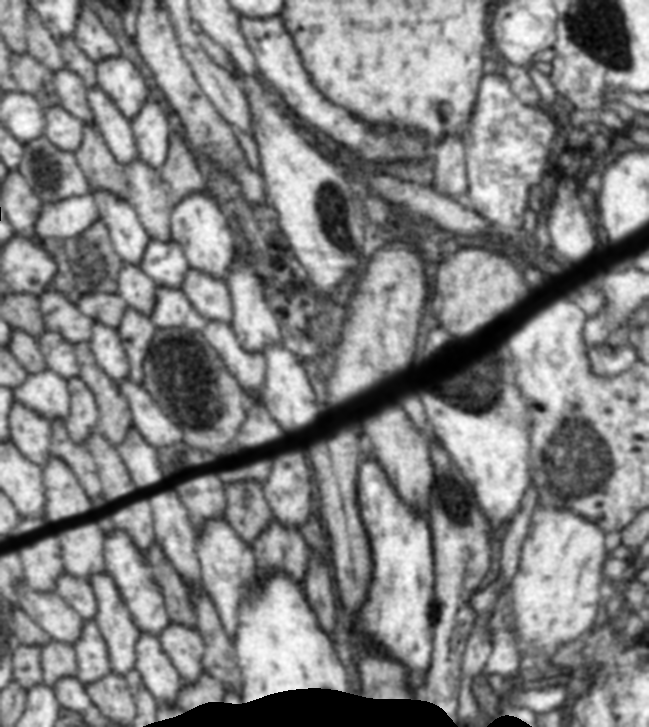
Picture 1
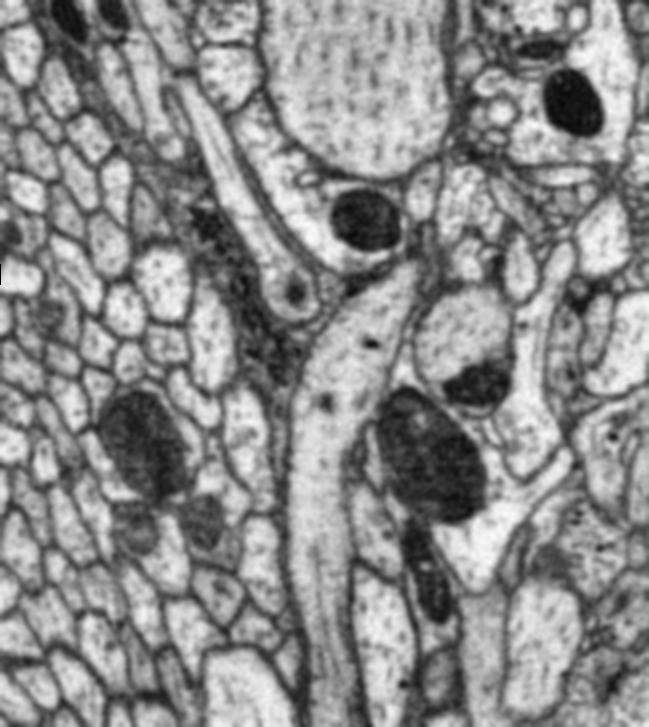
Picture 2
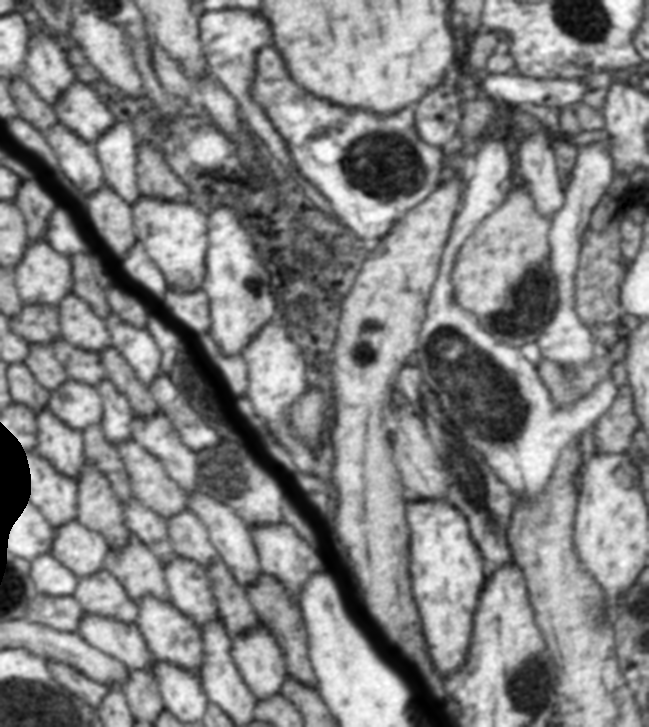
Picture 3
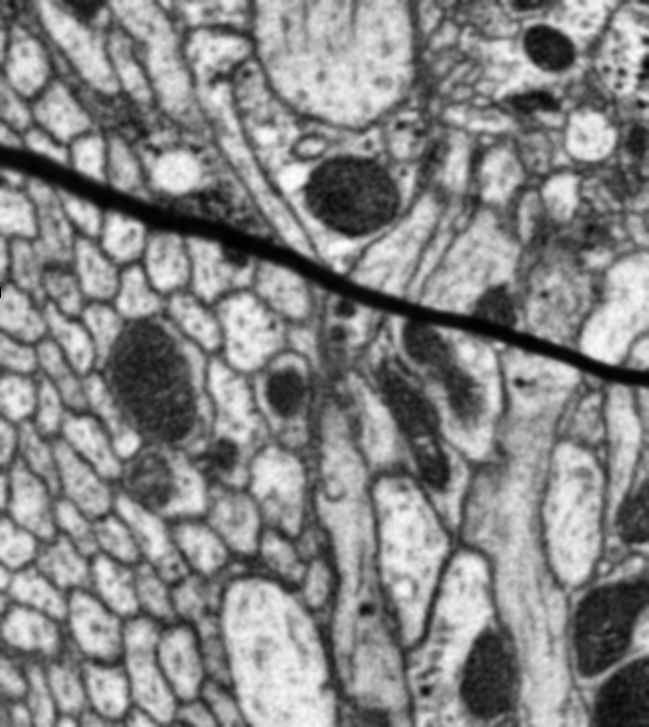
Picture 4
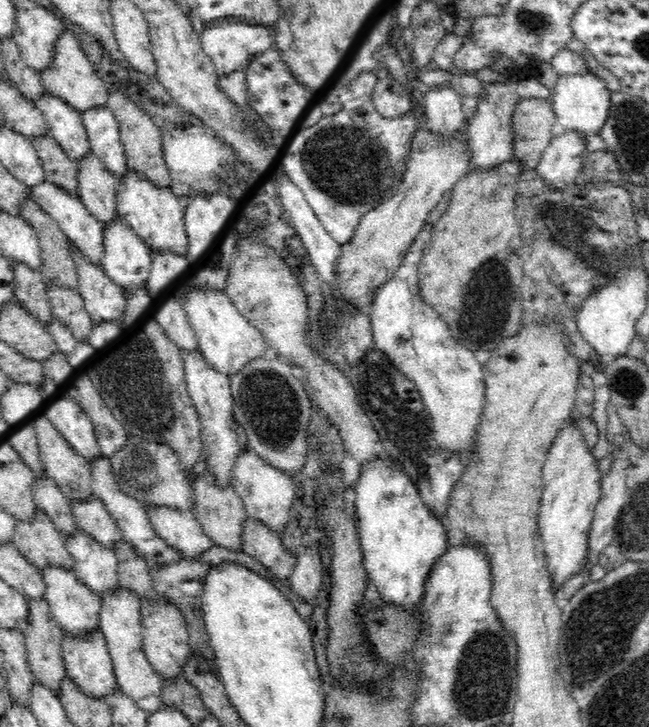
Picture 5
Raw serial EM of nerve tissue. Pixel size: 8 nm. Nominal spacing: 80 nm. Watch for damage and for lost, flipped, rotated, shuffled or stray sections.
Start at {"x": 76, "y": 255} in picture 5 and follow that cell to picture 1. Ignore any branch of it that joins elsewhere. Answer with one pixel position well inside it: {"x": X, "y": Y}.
{"x": 140, "y": 292}

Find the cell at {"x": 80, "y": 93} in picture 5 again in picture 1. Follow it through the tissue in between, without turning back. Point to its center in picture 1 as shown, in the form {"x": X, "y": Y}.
{"x": 119, "y": 78}

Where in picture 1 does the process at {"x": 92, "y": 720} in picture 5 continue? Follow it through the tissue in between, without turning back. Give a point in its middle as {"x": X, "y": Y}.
{"x": 113, "y": 696}

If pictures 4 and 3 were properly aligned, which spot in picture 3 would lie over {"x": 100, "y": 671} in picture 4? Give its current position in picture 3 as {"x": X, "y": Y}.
{"x": 173, "y": 663}

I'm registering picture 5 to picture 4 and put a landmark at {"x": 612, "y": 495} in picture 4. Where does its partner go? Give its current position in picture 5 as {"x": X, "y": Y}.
{"x": 605, "y": 510}

